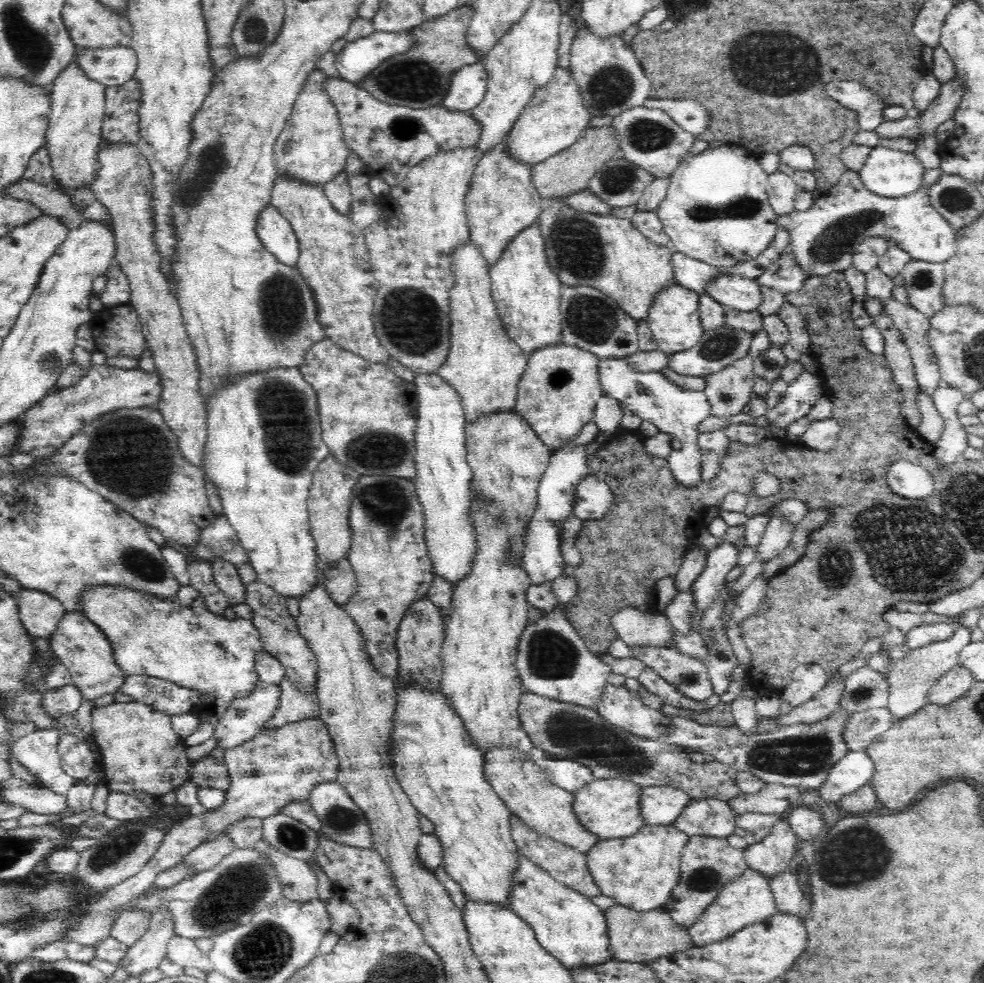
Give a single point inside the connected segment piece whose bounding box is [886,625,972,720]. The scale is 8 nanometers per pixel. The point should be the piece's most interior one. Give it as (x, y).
(910, 678)

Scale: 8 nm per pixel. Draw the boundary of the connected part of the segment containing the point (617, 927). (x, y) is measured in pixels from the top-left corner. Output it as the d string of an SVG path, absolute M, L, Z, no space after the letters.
M622 905L604 910L608 937L614 959L624 962L652 963L673 952L694 947L694 941L683 925L679 925L664 908L639 911Z

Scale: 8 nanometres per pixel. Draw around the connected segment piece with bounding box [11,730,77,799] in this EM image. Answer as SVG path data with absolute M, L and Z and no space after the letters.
M40 730L24 736L11 747L13 755L19 764L36 777L41 787L64 796L76 786L77 780L65 774L61 768L58 755L58 730Z

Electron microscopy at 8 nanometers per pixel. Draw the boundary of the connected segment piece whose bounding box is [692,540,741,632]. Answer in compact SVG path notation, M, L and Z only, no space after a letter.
M720 542L709 552L704 574L692 584L692 589L696 593L696 605L698 612L694 614L694 632L697 632L697 624L701 617L701 612L711 603L715 594L720 590L723 582L726 581L727 574L736 567L740 558L740 548L734 542Z

